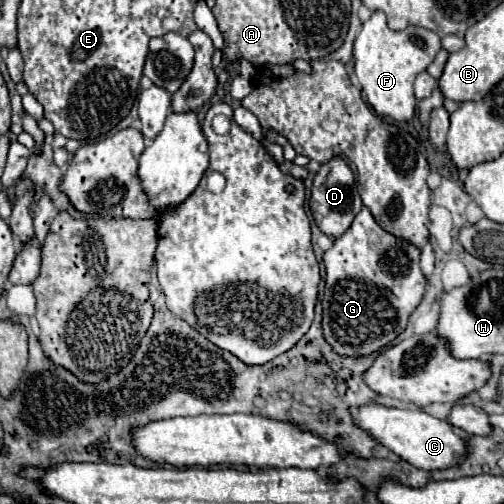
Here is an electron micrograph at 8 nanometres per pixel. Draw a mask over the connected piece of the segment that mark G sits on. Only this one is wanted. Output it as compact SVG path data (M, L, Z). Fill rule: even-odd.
M363 207L351 227L325 251L327 267L323 293L323 337L337 355L367 357L391 345L405 331L409 315L421 303L425 277L419 269L421 251L411 243L389 235Z

